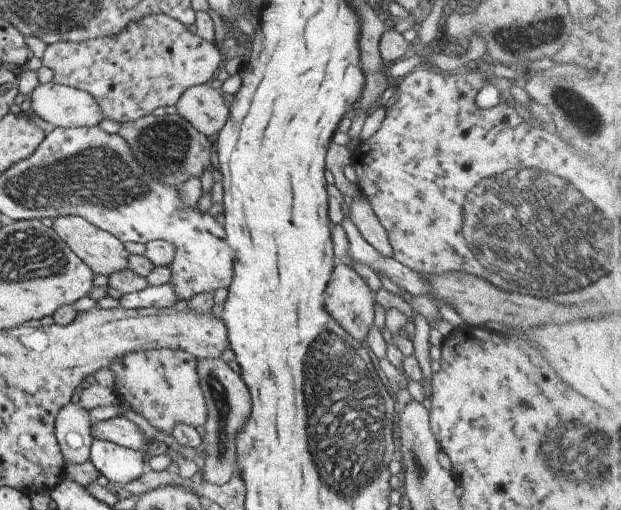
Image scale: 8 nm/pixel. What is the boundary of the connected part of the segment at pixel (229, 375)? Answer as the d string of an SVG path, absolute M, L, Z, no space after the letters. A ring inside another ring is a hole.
M220 358L197 359L197 374L207 411L203 423L204 435L201 437L201 441L204 442L204 449L201 452L204 463L202 463L202 468L199 470L199 475L201 479L221 486L237 474L234 437L249 418L251 397L246 384L241 380L238 373L232 371L227 363Z

